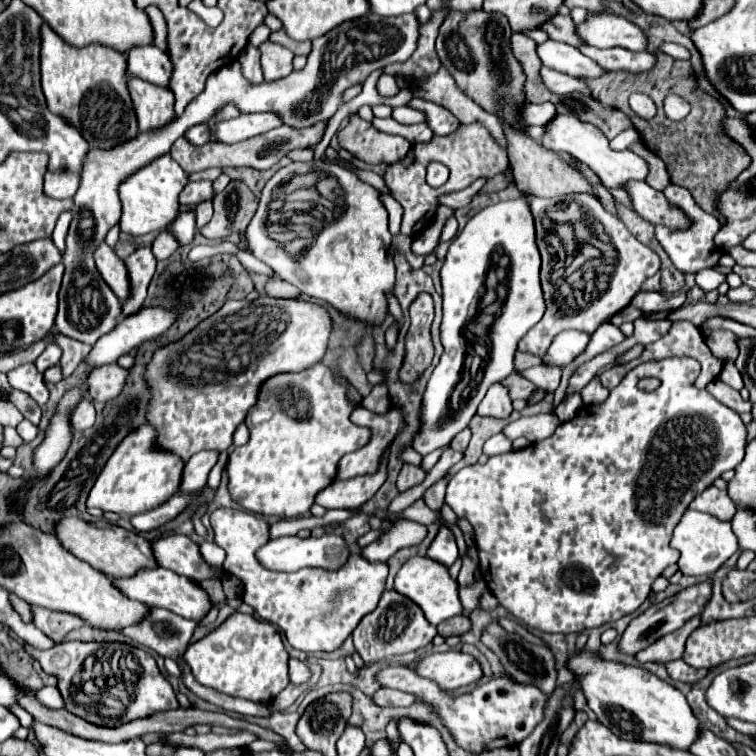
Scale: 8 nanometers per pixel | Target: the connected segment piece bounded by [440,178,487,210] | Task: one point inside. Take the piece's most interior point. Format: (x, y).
(463, 197)

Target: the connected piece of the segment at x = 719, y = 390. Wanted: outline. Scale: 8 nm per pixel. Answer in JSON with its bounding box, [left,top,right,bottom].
[706,380,752,414]

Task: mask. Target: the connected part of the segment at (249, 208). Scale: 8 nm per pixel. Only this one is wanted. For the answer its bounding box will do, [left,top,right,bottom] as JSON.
[200,180,258,240]

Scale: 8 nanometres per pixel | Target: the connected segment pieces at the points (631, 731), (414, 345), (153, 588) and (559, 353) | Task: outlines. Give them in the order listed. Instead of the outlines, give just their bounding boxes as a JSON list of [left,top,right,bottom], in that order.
[[568,652,702,750],[400,292,434,384],[114,568,212,622],[542,330,590,368]]

